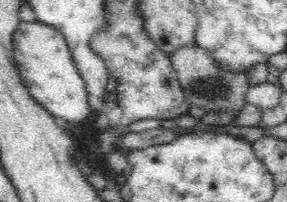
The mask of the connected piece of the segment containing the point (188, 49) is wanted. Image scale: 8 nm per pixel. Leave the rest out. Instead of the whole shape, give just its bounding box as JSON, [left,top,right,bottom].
[169,43,251,117]

